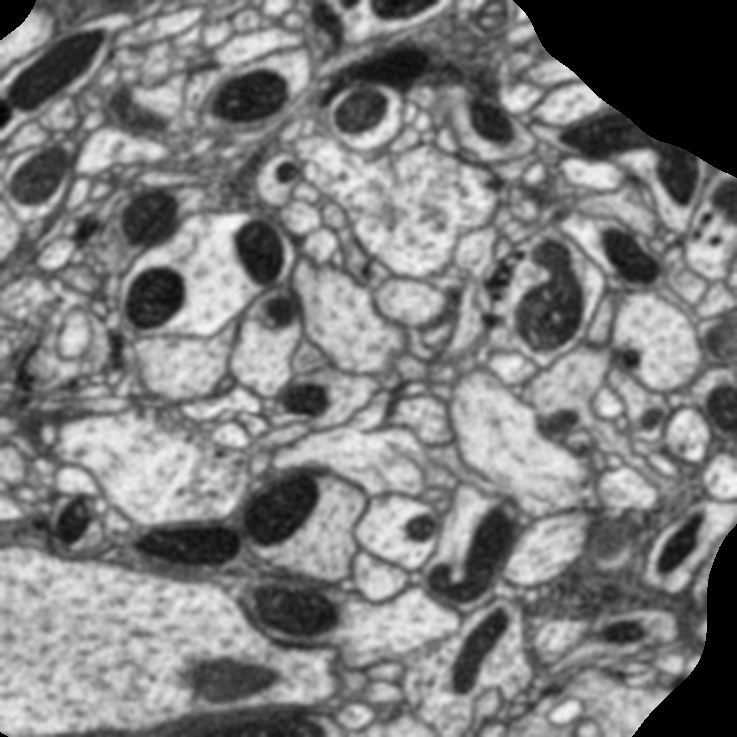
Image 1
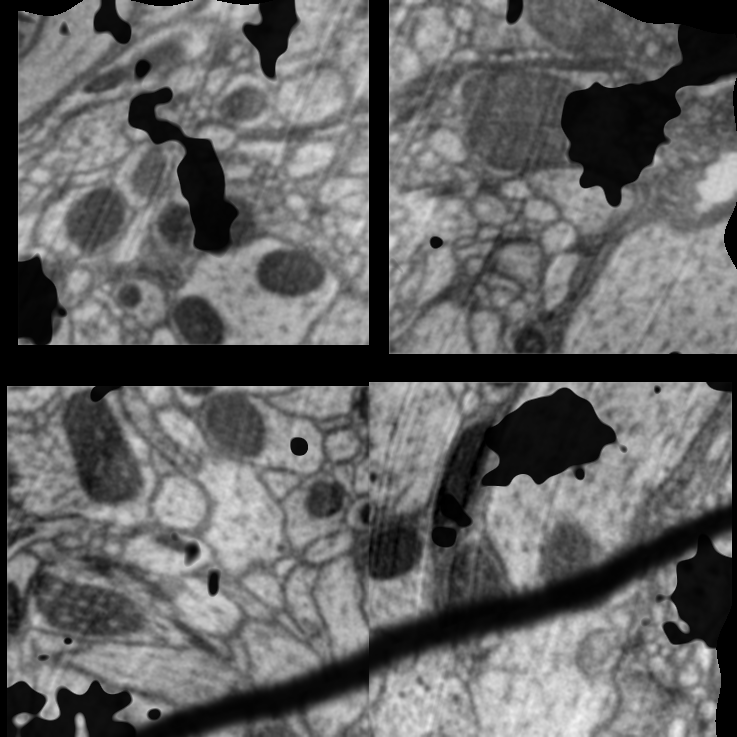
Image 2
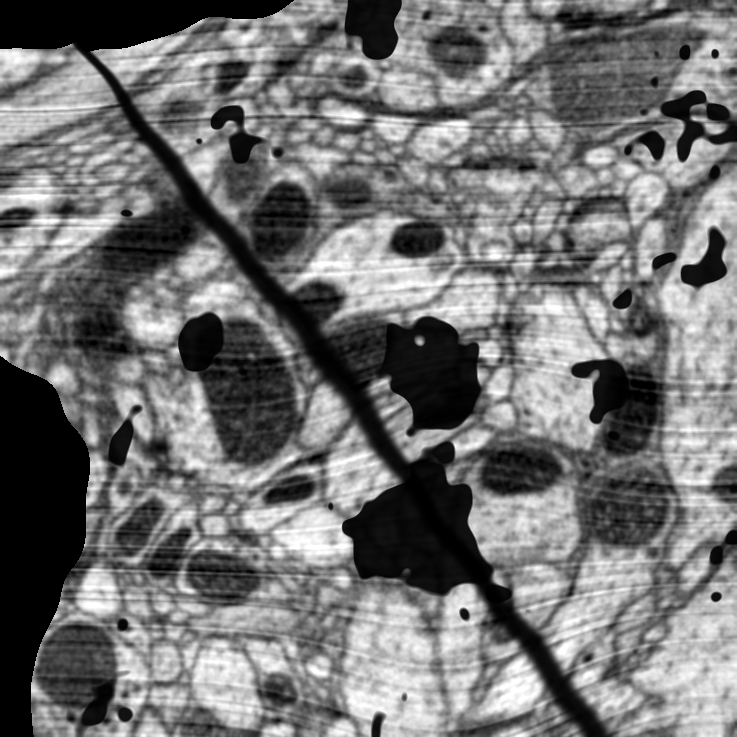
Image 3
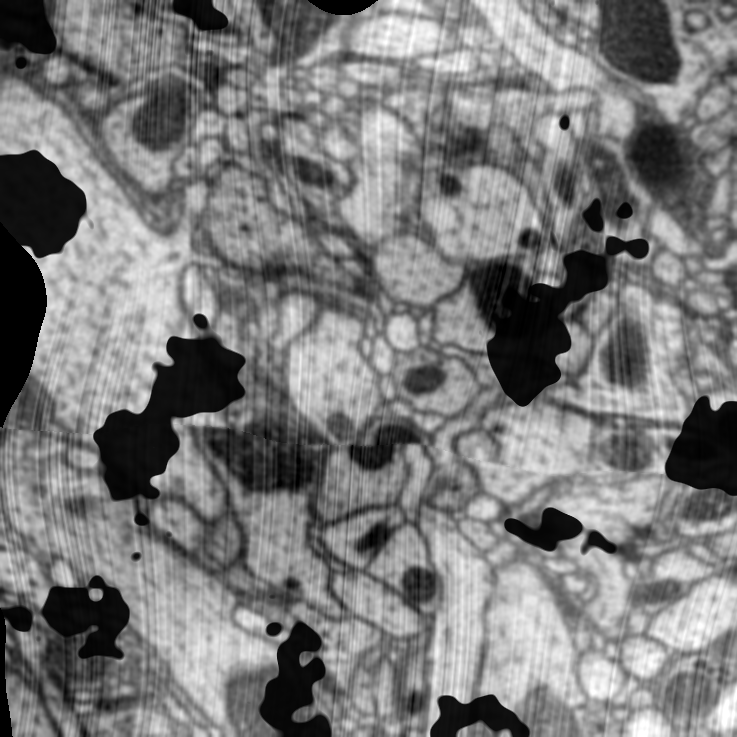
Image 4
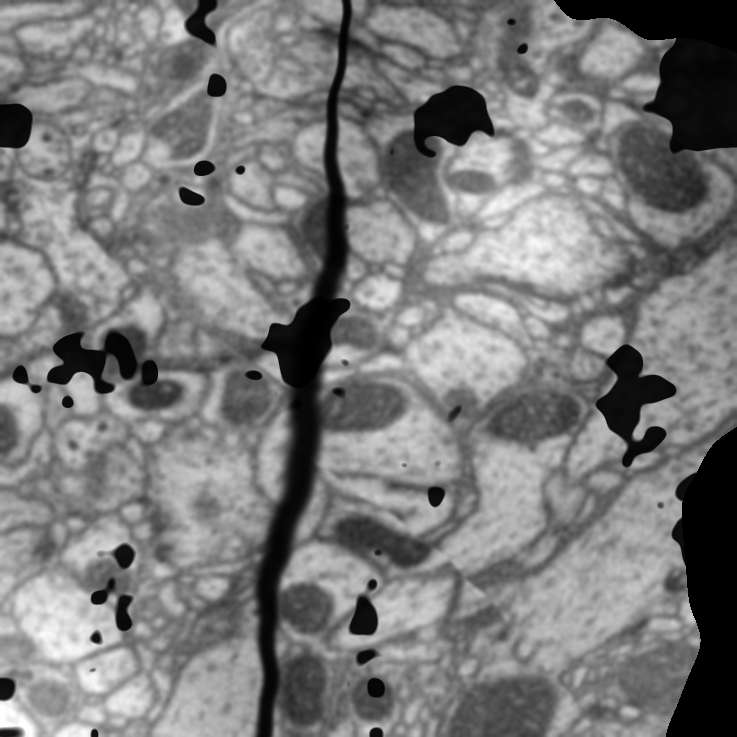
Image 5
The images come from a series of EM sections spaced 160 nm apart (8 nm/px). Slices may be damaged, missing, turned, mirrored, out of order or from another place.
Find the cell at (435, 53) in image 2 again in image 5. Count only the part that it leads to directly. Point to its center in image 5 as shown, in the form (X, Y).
(613, 52)

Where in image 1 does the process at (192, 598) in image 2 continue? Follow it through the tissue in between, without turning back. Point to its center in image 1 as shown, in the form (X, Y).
(512, 369)

